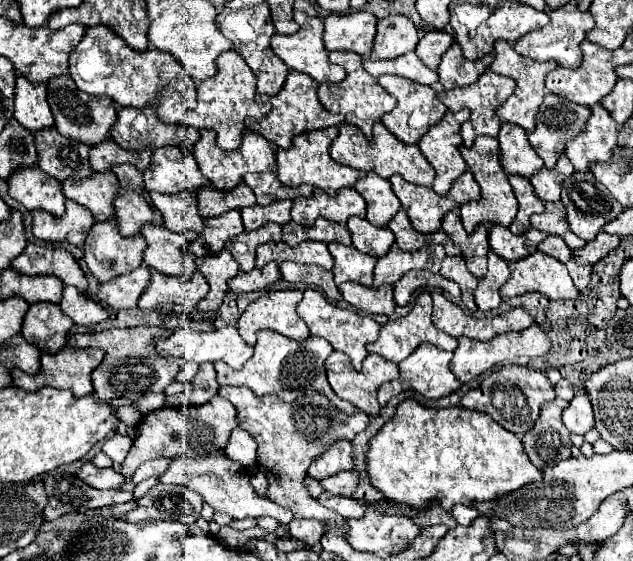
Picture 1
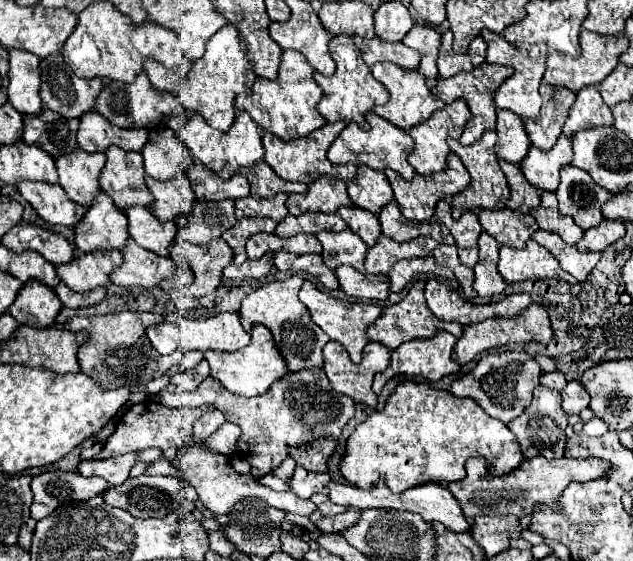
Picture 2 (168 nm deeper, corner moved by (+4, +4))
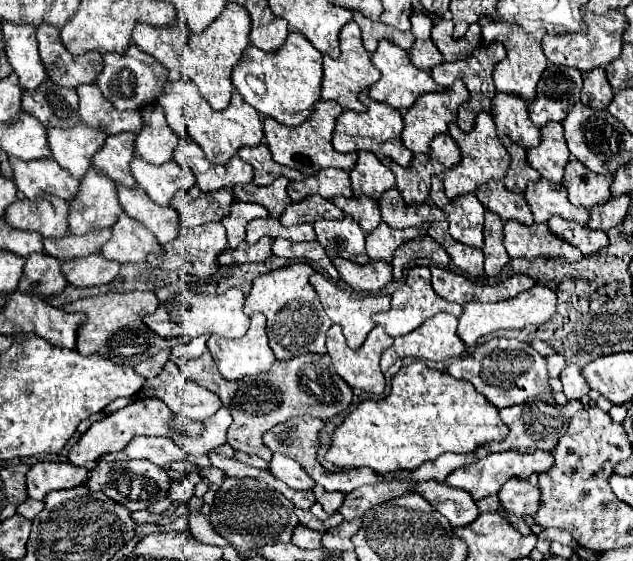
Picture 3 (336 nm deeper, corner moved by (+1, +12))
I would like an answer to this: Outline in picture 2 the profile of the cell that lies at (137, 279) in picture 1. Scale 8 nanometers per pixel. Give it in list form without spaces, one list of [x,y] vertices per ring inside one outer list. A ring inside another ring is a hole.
[[[120,250],[88,252],[72,258],[68,264],[56,266],[58,276],[76,292],[90,292],[96,286],[108,284],[108,274],[122,264]]]

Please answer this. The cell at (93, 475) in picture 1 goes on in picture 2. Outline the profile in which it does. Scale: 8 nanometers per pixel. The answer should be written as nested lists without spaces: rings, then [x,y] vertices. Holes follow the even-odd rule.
[[[128,452],[124,456],[108,458],[108,460],[82,460],[78,464],[78,472],[84,476],[100,476],[112,486],[120,486],[128,480],[130,468],[136,464],[138,452]]]

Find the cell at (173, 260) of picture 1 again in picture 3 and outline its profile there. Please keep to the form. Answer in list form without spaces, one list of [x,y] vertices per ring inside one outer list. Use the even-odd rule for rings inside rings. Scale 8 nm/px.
[[[117,186],[119,190],[119,202],[123,206],[123,212],[143,224],[159,244],[167,244],[177,238],[179,234],[179,216],[175,208],[167,206],[161,208],[151,202],[151,198],[141,188],[125,188]]]

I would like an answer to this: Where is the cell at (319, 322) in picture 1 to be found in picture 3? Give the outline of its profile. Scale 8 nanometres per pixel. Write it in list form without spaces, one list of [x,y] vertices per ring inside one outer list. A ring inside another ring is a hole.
[[[313,272],[313,276],[309,278],[309,282],[311,282],[311,286],[315,288],[315,292],[319,294],[319,300],[321,300],[321,304],[323,304],[323,308],[325,308],[325,312],[327,312],[327,316],[331,318],[331,322],[333,324],[339,324],[341,328],[343,328],[343,334],[345,334],[345,338],[347,338],[347,344],[353,348],[353,350],[357,350],[363,342],[365,342],[365,338],[367,338],[367,334],[373,330],[373,326],[375,326],[375,322],[371,320],[371,314],[375,314],[375,312],[383,312],[383,310],[387,310],[391,304],[391,296],[367,296],[367,294],[363,294],[363,292],[357,292],[357,290],[341,290],[341,288],[337,288],[335,284],[331,284],[323,274],[319,274],[319,272]]]

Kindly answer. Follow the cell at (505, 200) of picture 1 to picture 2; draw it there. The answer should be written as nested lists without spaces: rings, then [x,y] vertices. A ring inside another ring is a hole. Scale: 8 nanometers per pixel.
[[[488,130],[482,134],[480,140],[476,140],[472,146],[462,146],[458,140],[450,138],[448,140],[448,146],[450,150],[462,160],[462,164],[466,166],[466,170],[470,172],[472,180],[468,184],[468,188],[464,192],[458,192],[450,206],[452,206],[452,216],[458,220],[464,212],[468,210],[478,210],[478,208],[490,208],[490,210],[498,210],[498,208],[504,208],[506,206],[506,200],[510,198],[510,188],[508,188],[508,182],[506,182],[506,176],[498,164],[498,158],[496,158],[496,152],[494,152],[494,144],[496,144],[496,132],[494,130]]]

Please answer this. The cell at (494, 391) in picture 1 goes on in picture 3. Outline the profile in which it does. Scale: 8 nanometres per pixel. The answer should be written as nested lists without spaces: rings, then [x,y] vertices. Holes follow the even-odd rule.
[[[491,338],[479,344],[469,356],[453,360],[447,372],[457,380],[471,382],[477,392],[481,392],[491,404],[497,408],[507,408],[515,404],[523,404],[531,396],[539,396],[549,392],[549,374],[545,366],[545,358],[531,348],[531,344],[507,338]]]

